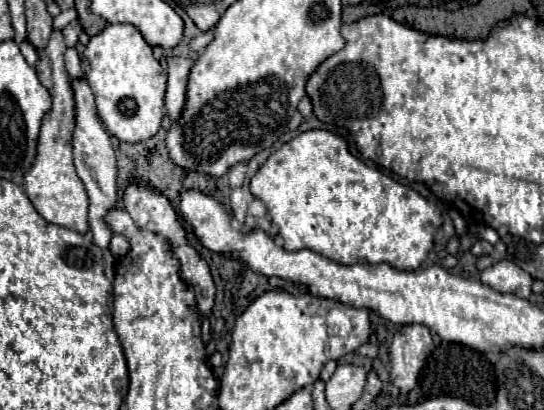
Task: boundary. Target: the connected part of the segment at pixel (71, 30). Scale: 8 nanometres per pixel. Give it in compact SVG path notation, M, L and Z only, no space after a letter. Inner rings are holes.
M77 19L73 20L61 32L63 32L63 38L65 38L65 44L67 46L76 46L79 35L83 31ZM69 42L73 42L73 44L69 44Z

